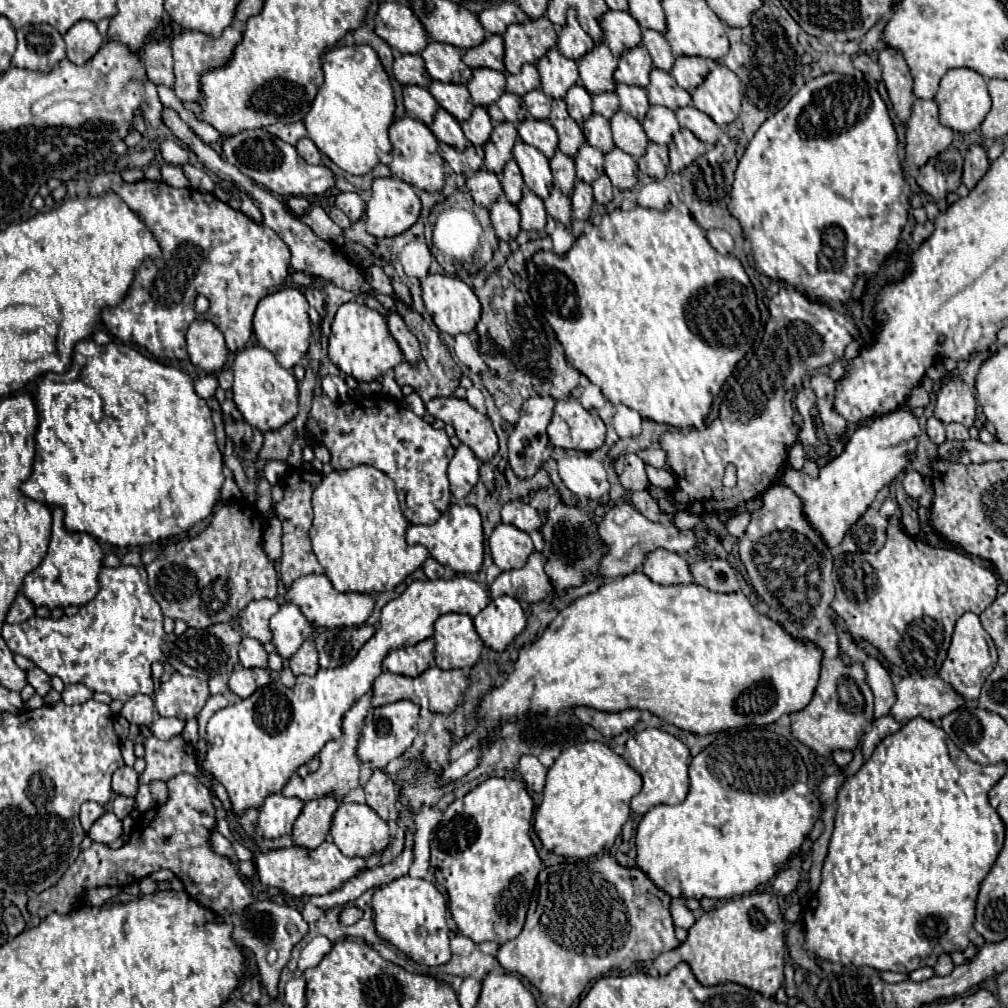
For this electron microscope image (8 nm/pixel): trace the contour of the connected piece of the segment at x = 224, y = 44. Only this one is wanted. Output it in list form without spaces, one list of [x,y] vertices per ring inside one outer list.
[[[226,28],[224,34],[220,38],[212,38],[206,36],[202,32],[180,32],[176,34],[170,42],[172,42],[172,54],[174,54],[174,94],[182,100],[182,102],[198,102],[202,96],[198,92],[198,76],[202,76],[202,72],[210,70],[210,68],[218,68],[218,64],[224,64],[230,58],[230,52],[234,50],[234,44],[238,44],[238,40],[242,38],[242,34],[234,28]]]

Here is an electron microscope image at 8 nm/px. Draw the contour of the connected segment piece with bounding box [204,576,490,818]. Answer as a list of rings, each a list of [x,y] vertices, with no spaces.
[[[454,576],[450,580],[418,580],[412,582],[398,598],[382,608],[380,628],[360,648],[358,656],[334,670],[318,670],[316,676],[298,676],[294,688],[274,682],[256,690],[234,706],[218,710],[206,728],[208,752],[204,768],[216,776],[232,800],[232,812],[240,818],[248,808],[258,810],[264,798],[280,792],[294,772],[312,760],[326,742],[342,736],[342,714],[364,696],[376,676],[380,676],[382,660],[388,652],[414,646],[434,634],[434,622],[440,614],[458,612],[474,618],[490,604],[490,590],[486,584],[468,576]]]

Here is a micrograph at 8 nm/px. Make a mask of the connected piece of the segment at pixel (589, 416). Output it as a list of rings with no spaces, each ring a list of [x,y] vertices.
[[[576,398],[556,400],[548,438],[554,446],[566,450],[592,452],[604,444],[606,426],[596,412],[586,410]]]

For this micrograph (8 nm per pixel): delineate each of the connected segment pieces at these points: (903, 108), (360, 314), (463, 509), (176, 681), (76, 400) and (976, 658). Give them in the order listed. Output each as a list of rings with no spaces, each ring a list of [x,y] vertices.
[[[882,48],[878,52],[878,64],[882,68],[882,80],[886,84],[892,108],[894,108],[900,124],[904,126],[910,118],[910,108],[914,102],[912,78],[906,68],[906,62],[902,60],[902,56],[898,52],[894,52],[890,48]]]
[[[356,300],[338,308],[332,322],[332,334],[328,338],[328,356],[344,374],[366,382],[376,380],[384,370],[390,370],[404,360],[402,350],[386,328],[386,318],[372,308],[358,304]]]
[[[452,504],[446,514],[440,516],[432,526],[410,526],[406,532],[406,540],[410,544],[422,544],[428,548],[428,554],[440,562],[442,566],[452,568],[460,574],[476,574],[482,566],[484,554],[484,534],[482,534],[482,520],[474,506],[458,506]]]
[[[174,672],[168,682],[160,684],[154,696],[154,704],[160,716],[176,716],[190,720],[202,710],[208,698],[210,692],[206,682],[198,680],[196,676],[182,676]]]
[[[82,340],[74,346],[72,364],[66,372],[46,372],[36,386],[36,410],[38,410],[38,434],[36,434],[36,456],[32,466],[32,476],[20,486],[20,492],[40,504],[46,504],[50,508],[58,506],[64,510],[64,526],[70,534],[84,532],[94,536],[96,540],[114,544],[114,546],[146,546],[152,542],[168,540],[172,536],[178,536],[180,532],[188,530],[196,522],[208,518],[216,506],[218,490],[224,482],[222,474],[222,452],[216,444],[216,430],[212,412],[206,404],[206,400],[198,398],[194,392],[194,382],[188,374],[180,372],[178,368],[166,366],[154,358],[142,356],[138,350],[122,344],[122,342],[110,342],[104,346],[98,346],[94,340]]]
[[[966,612],[956,622],[956,630],[952,636],[952,644],[948,648],[948,656],[940,668],[940,678],[946,680],[966,700],[976,700],[980,696],[980,688],[982,688],[984,680],[994,670],[996,660],[998,660],[998,656],[996,656],[994,642],[982,628],[980,618],[972,612]]]

